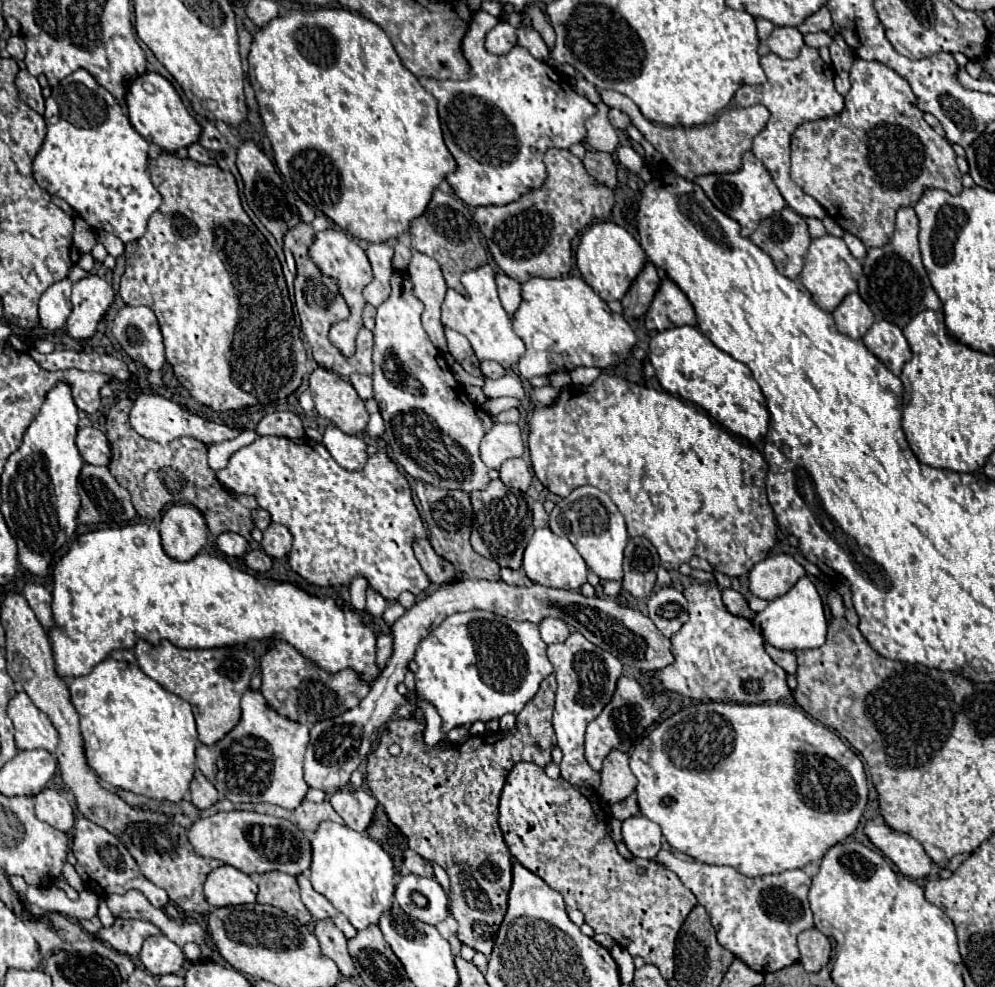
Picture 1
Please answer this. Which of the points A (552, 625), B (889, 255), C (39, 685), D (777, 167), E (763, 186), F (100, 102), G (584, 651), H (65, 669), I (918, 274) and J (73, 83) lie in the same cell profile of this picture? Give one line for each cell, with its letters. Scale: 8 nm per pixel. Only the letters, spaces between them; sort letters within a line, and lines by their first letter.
A
B I
C
D
E
F J
G
H

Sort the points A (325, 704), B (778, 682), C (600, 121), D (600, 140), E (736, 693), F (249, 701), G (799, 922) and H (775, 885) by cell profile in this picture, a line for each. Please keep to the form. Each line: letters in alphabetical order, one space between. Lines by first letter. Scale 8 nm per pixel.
A
B E
C D
F
G H

